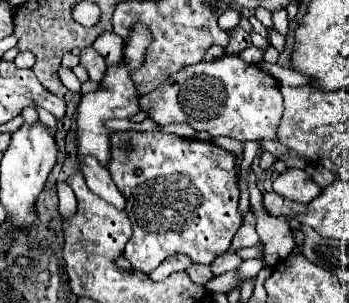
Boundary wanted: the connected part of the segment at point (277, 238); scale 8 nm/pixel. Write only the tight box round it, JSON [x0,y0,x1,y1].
[249,168,295,267]

